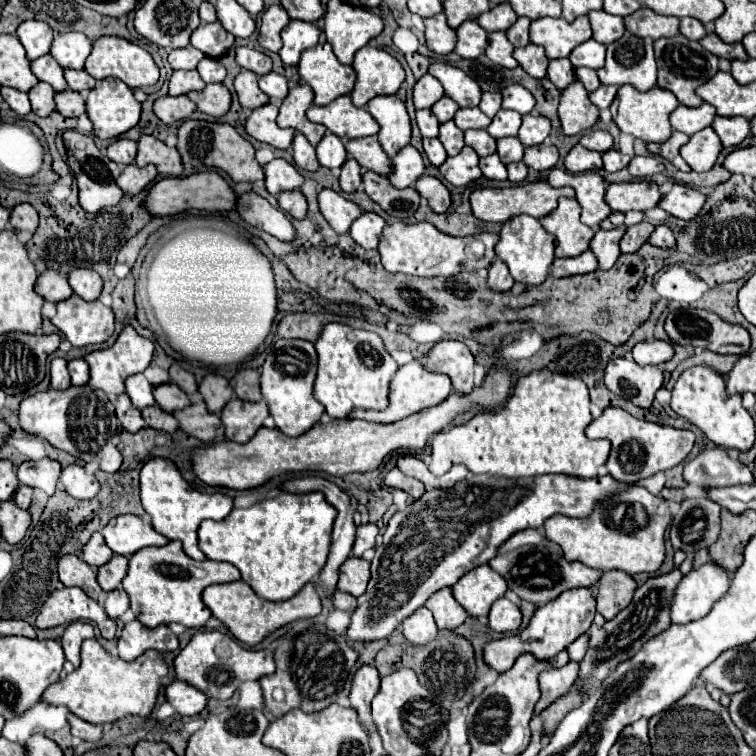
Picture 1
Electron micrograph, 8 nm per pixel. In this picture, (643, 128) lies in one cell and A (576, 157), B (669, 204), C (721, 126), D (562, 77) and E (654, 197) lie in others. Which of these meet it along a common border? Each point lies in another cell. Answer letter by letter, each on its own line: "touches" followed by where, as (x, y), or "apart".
A: apart
B: apart
C: apart
D: apart
E: apart

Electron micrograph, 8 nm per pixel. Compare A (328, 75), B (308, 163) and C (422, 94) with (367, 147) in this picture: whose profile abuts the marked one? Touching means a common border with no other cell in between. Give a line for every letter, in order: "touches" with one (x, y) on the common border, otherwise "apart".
A: apart
B: apart
C: apart

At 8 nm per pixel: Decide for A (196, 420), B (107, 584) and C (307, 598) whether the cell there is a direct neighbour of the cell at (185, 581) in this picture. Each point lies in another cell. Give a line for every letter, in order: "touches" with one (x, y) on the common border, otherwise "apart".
A: apart
B: touches (126, 573)
C: touches (210, 585)

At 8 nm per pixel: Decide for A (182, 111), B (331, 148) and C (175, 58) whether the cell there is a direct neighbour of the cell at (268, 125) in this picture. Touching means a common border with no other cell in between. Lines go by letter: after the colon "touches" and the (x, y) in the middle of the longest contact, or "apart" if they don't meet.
A: apart
B: apart
C: apart

